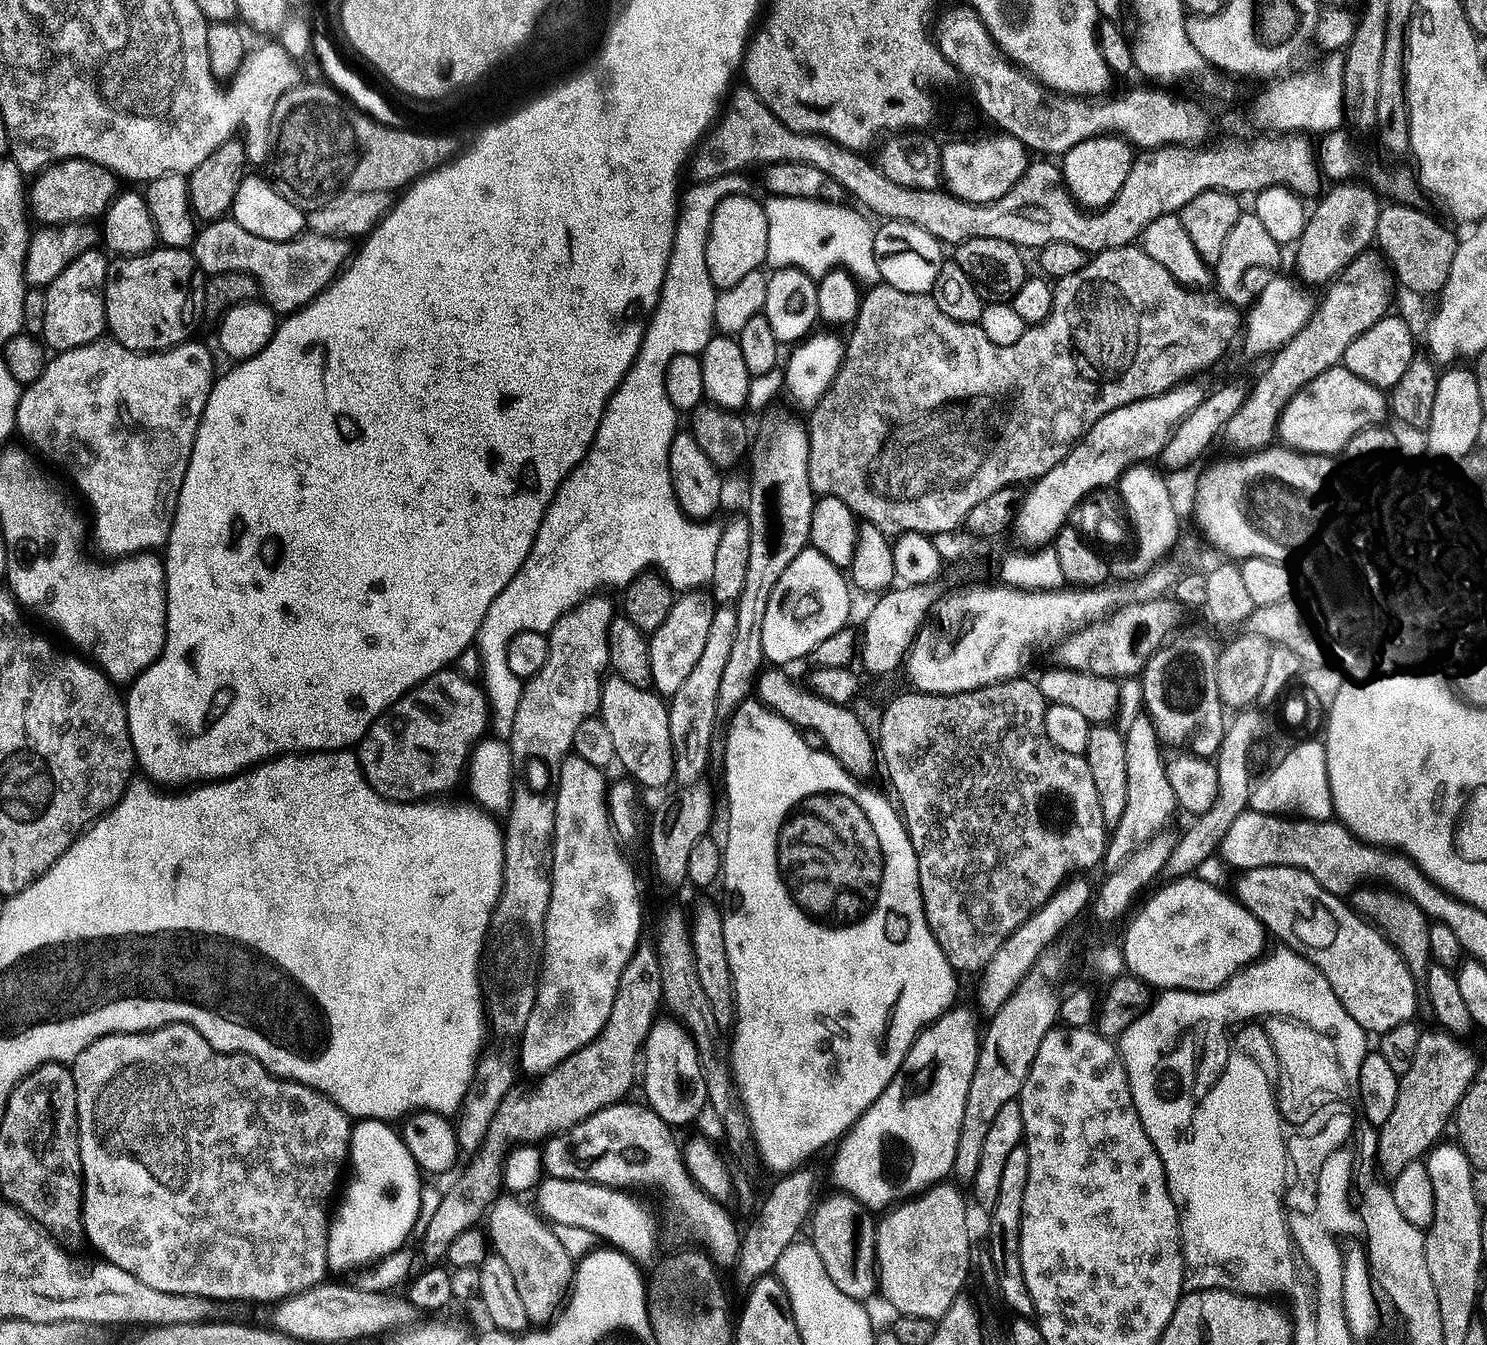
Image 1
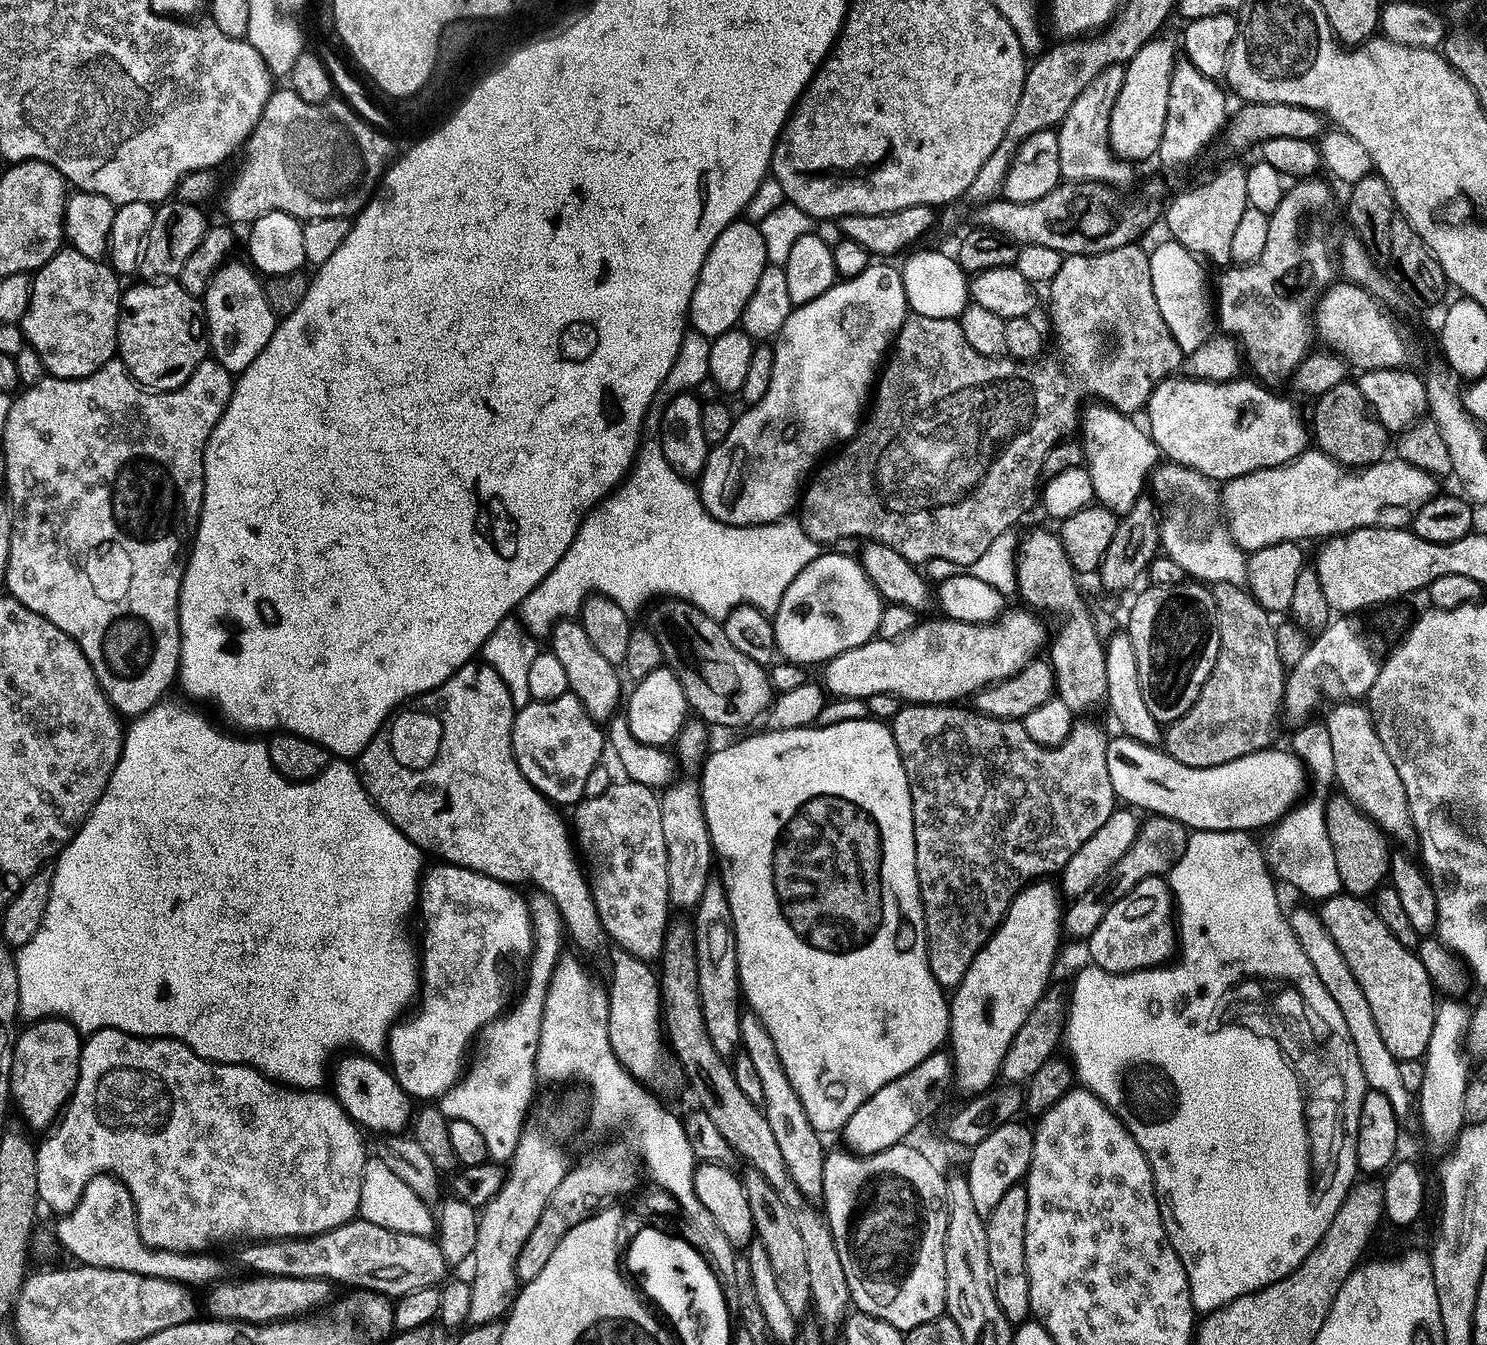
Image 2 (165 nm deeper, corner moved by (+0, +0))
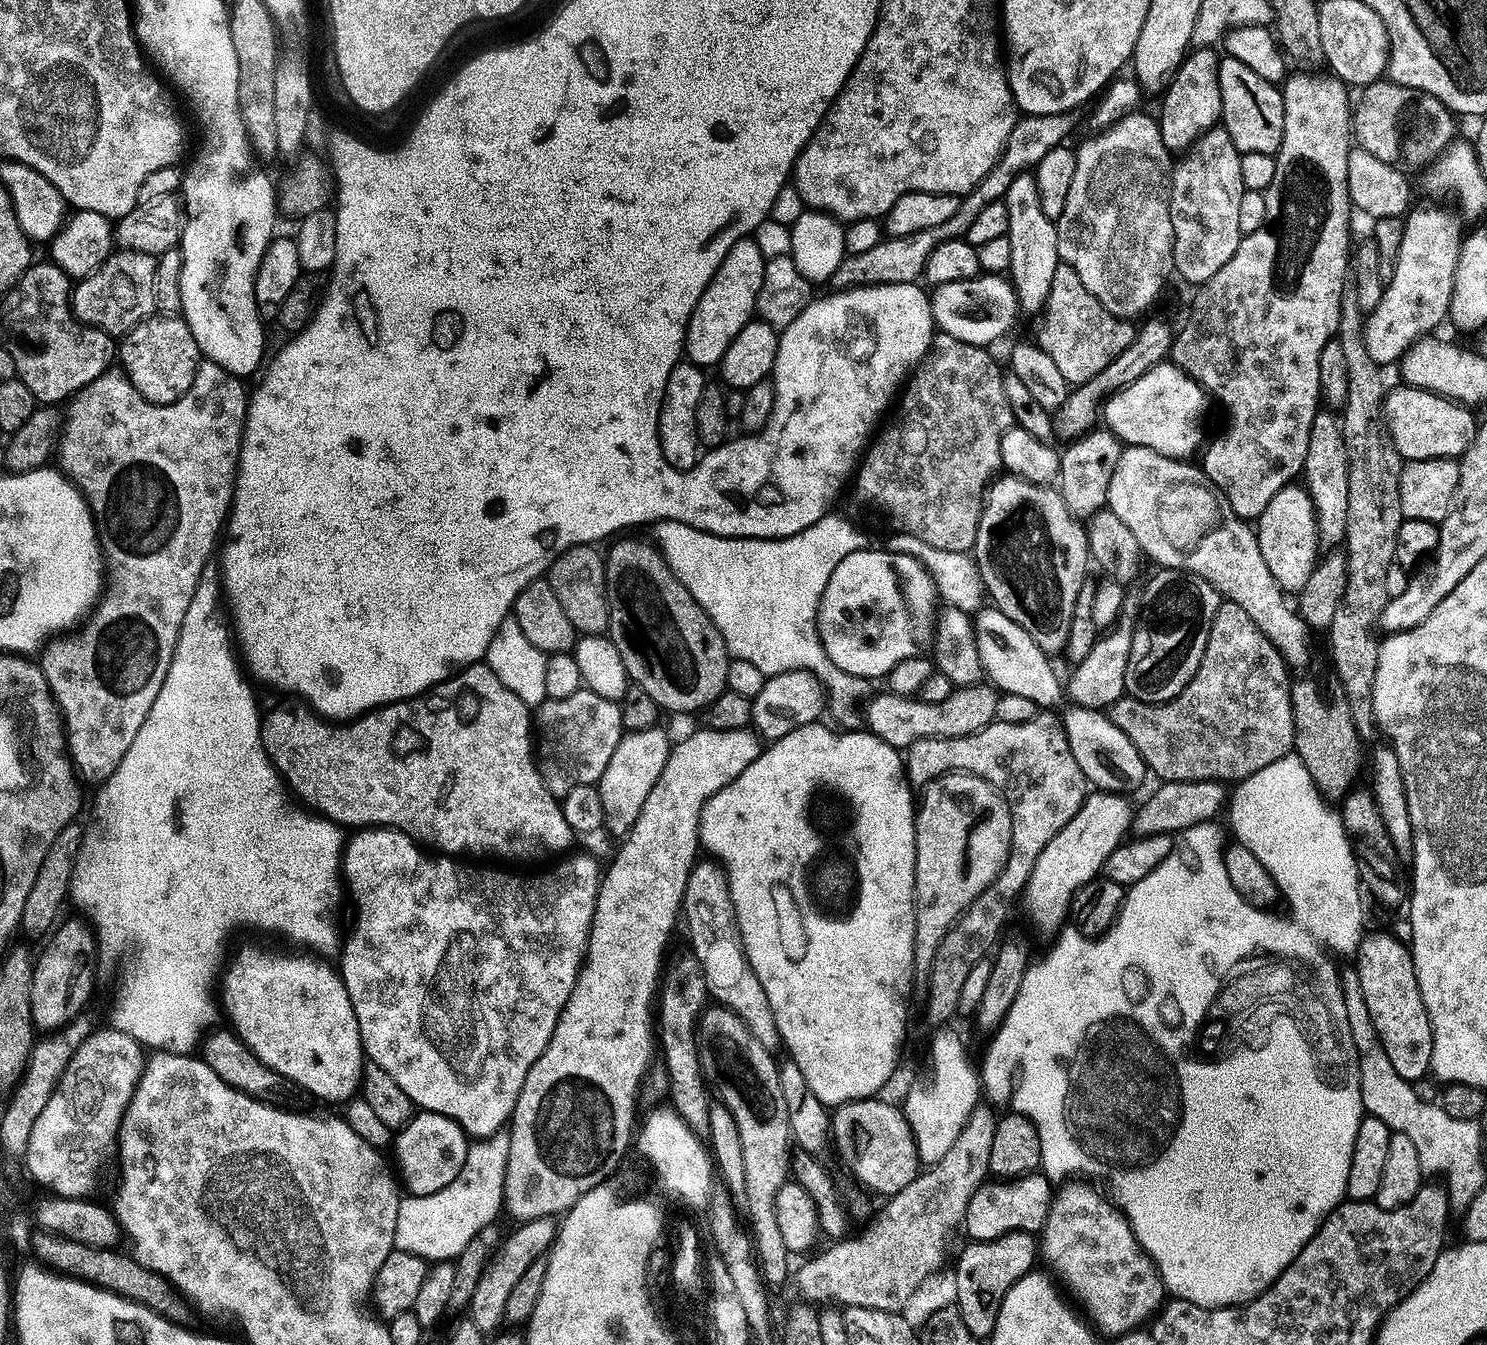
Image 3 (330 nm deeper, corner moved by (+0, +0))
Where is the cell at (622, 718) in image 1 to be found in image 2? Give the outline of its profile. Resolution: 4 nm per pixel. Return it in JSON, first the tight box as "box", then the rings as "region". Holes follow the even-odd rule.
{"box":[550,618,622,722],"region":[[[569,618],[563,620],[561,624],[556,625],[550,637],[550,650],[558,658],[558,662],[562,662],[562,667],[566,669],[566,679],[570,681],[568,687],[569,693],[576,696],[582,702],[582,706],[586,706],[586,710],[598,722],[608,722],[617,715],[618,709],[621,707],[622,696],[620,700],[620,676],[617,665],[606,662],[606,658],[602,658],[602,654],[598,654],[598,649],[590,642],[590,637],[586,634],[584,625],[575,619]]]}

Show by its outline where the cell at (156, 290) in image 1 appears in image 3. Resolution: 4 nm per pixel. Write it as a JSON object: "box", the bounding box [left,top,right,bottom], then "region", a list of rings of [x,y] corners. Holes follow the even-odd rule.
{"box":[118,314,202,404],"region":[[[157,314],[150,320],[143,320],[134,331],[119,341],[118,360],[119,363],[124,363],[122,365],[124,375],[136,387],[138,394],[142,394],[142,398],[146,398],[152,404],[173,404],[188,393],[190,386],[194,386],[196,374],[202,363],[202,353],[185,320],[180,316]]]}

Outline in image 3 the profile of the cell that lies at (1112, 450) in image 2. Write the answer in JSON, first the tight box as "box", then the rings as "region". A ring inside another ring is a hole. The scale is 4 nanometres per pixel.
{"box":[1003,174,1062,317],"region":[[[1025,174],[1014,178],[1014,186],[1010,186],[1004,195],[1003,203],[1010,210],[1010,230],[1007,235],[1012,254],[1010,282],[1016,289],[1019,307],[1025,313],[1028,311],[1030,315],[1039,317],[1048,307],[1048,299],[1054,290],[1054,278],[1062,263],[1058,254],[1056,221],[1046,218],[1046,210],[1042,210],[1042,194],[1038,190],[1035,175]]]}

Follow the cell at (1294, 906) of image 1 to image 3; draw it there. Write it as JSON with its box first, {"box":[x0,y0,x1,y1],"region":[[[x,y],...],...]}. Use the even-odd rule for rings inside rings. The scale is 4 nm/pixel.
{"box":[1359,932,1434,1082],"region":[[[1384,932],[1365,935],[1364,941],[1359,944],[1360,954],[1360,989],[1366,994],[1366,1007],[1370,1009],[1370,1018],[1374,1018],[1374,1026],[1382,1038],[1382,1046],[1394,1065],[1394,1070],[1403,1080],[1413,1082],[1427,1077],[1432,1070],[1434,1058],[1434,1034],[1430,1014],[1426,1010],[1426,1002],[1422,1002],[1422,990],[1418,986],[1418,974],[1412,961],[1412,954],[1407,943],[1395,940]]]}

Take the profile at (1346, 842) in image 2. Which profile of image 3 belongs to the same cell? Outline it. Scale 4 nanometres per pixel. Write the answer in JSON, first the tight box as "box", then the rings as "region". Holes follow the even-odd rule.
{"box":[1292,679,1366,802],"region":[[[1297,679],[1292,685],[1292,709],[1296,715],[1295,755],[1306,762],[1306,770],[1310,770],[1310,778],[1314,778],[1325,800],[1343,802],[1357,787],[1360,767],[1366,764],[1362,741],[1347,704],[1340,698],[1331,704],[1314,681]]]}

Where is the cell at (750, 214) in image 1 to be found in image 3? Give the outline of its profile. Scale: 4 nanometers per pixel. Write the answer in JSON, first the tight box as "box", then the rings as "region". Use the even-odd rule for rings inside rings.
{"box":[684,238,768,370],"region":[[[752,238],[740,240],[738,246],[734,246],[734,250],[730,250],[730,254],[726,254],[726,262],[722,262],[718,274],[714,274],[706,294],[702,294],[702,302],[698,302],[698,306],[690,318],[684,350],[691,363],[705,370],[719,369],[720,363],[726,358],[726,350],[730,350],[730,346],[734,346],[734,338],[738,338],[738,334],[742,334],[744,327],[751,324],[757,315],[756,303],[758,294],[762,294],[762,278],[766,278],[767,265],[768,260],[764,258],[762,250]]]}

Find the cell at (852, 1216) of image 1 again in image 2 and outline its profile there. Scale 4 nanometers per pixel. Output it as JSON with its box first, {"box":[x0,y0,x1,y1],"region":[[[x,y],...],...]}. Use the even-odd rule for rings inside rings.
{"box":[740,1014,826,1202],"region":[[[744,1014],[740,1017],[742,1052],[749,1056],[762,1078],[764,1102],[763,1110],[770,1128],[777,1139],[782,1158],[786,1161],[786,1168],[790,1172],[791,1180],[799,1192],[810,1202],[820,1202],[824,1199],[824,1157],[826,1147],[822,1141],[821,1133],[809,1122],[805,1107],[802,1106],[794,1086],[790,1086],[790,1078],[782,1066],[782,1058],[778,1058],[777,1047],[770,1038],[770,1030],[762,1026],[758,1017]]]}

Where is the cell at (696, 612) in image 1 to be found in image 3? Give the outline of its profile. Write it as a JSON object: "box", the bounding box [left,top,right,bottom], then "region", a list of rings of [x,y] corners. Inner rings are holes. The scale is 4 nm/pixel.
{"box":[598,726,674,838],"region":[[[657,726],[644,732],[628,732],[618,750],[614,750],[614,758],[610,758],[610,766],[606,766],[606,774],[598,785],[607,831],[619,838],[627,837],[632,831],[642,814],[642,806],[646,806],[646,798],[650,798],[650,790],[658,786],[658,778],[662,778],[662,770],[666,770],[674,744],[668,741],[662,728]]]}

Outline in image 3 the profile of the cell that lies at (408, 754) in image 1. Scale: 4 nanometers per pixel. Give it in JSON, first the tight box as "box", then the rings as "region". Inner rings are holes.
{"box":[260,662,574,860],"region":[[[481,662],[463,669],[451,680],[414,700],[389,704],[387,708],[378,708],[375,712],[351,722],[335,724],[317,716],[307,706],[299,707],[276,708],[269,716],[267,713],[266,719],[260,725],[260,737],[264,748],[285,785],[290,789],[291,795],[296,798],[301,796],[309,809],[315,810],[327,820],[333,820],[345,830],[394,828],[448,858],[460,858],[463,857],[463,852],[469,852],[472,856],[497,856],[500,860],[536,860],[539,856],[556,856],[559,852],[566,851],[572,840],[574,841],[574,833],[570,822],[566,822],[561,801],[553,796],[552,791],[546,786],[534,759],[533,709],[525,706],[518,694],[510,694],[510,690],[502,686],[502,682],[498,682],[498,674],[494,674],[494,670],[490,670],[487,663]]]}

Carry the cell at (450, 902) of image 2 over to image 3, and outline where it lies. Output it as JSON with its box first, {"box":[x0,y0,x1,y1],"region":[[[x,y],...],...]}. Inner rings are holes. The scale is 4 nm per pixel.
{"box":[338,828,602,1138],"region":[[[369,828],[357,831],[353,836],[356,837],[353,840],[351,837],[344,849],[342,876],[356,903],[356,932],[349,936],[347,933],[343,941],[338,971],[344,977],[344,985],[358,1018],[364,1055],[371,1063],[382,1066],[382,1070],[386,1070],[386,1074],[402,1086],[402,1091],[409,1095],[417,1109],[452,1119],[464,1128],[469,1137],[490,1138],[486,1136],[494,1135],[503,1124],[505,1127],[511,1121],[522,1086],[526,1086],[526,1078],[538,1058],[542,1058],[546,1046],[550,1046],[550,1038],[554,1038],[562,1010],[566,1010],[566,1002],[570,1002],[570,994],[574,994],[576,979],[586,959],[588,938],[592,935],[592,919],[602,883],[602,864],[600,868],[599,862],[592,856],[576,856],[553,872],[544,872],[541,876],[519,876],[516,872],[503,872],[500,868],[467,868],[460,864],[464,862],[459,859],[429,854],[412,837],[394,828]]]}

